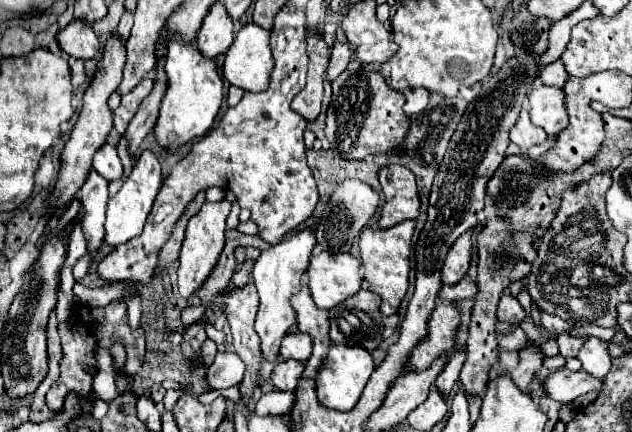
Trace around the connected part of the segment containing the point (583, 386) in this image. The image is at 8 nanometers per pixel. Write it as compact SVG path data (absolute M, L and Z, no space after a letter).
M559 369L543 381L545 393L559 403L571 403L579 395L585 395L593 389L601 391L601 385L603 385L603 381L589 377L589 373L585 373L583 369L577 373L569 371L569 369Z

